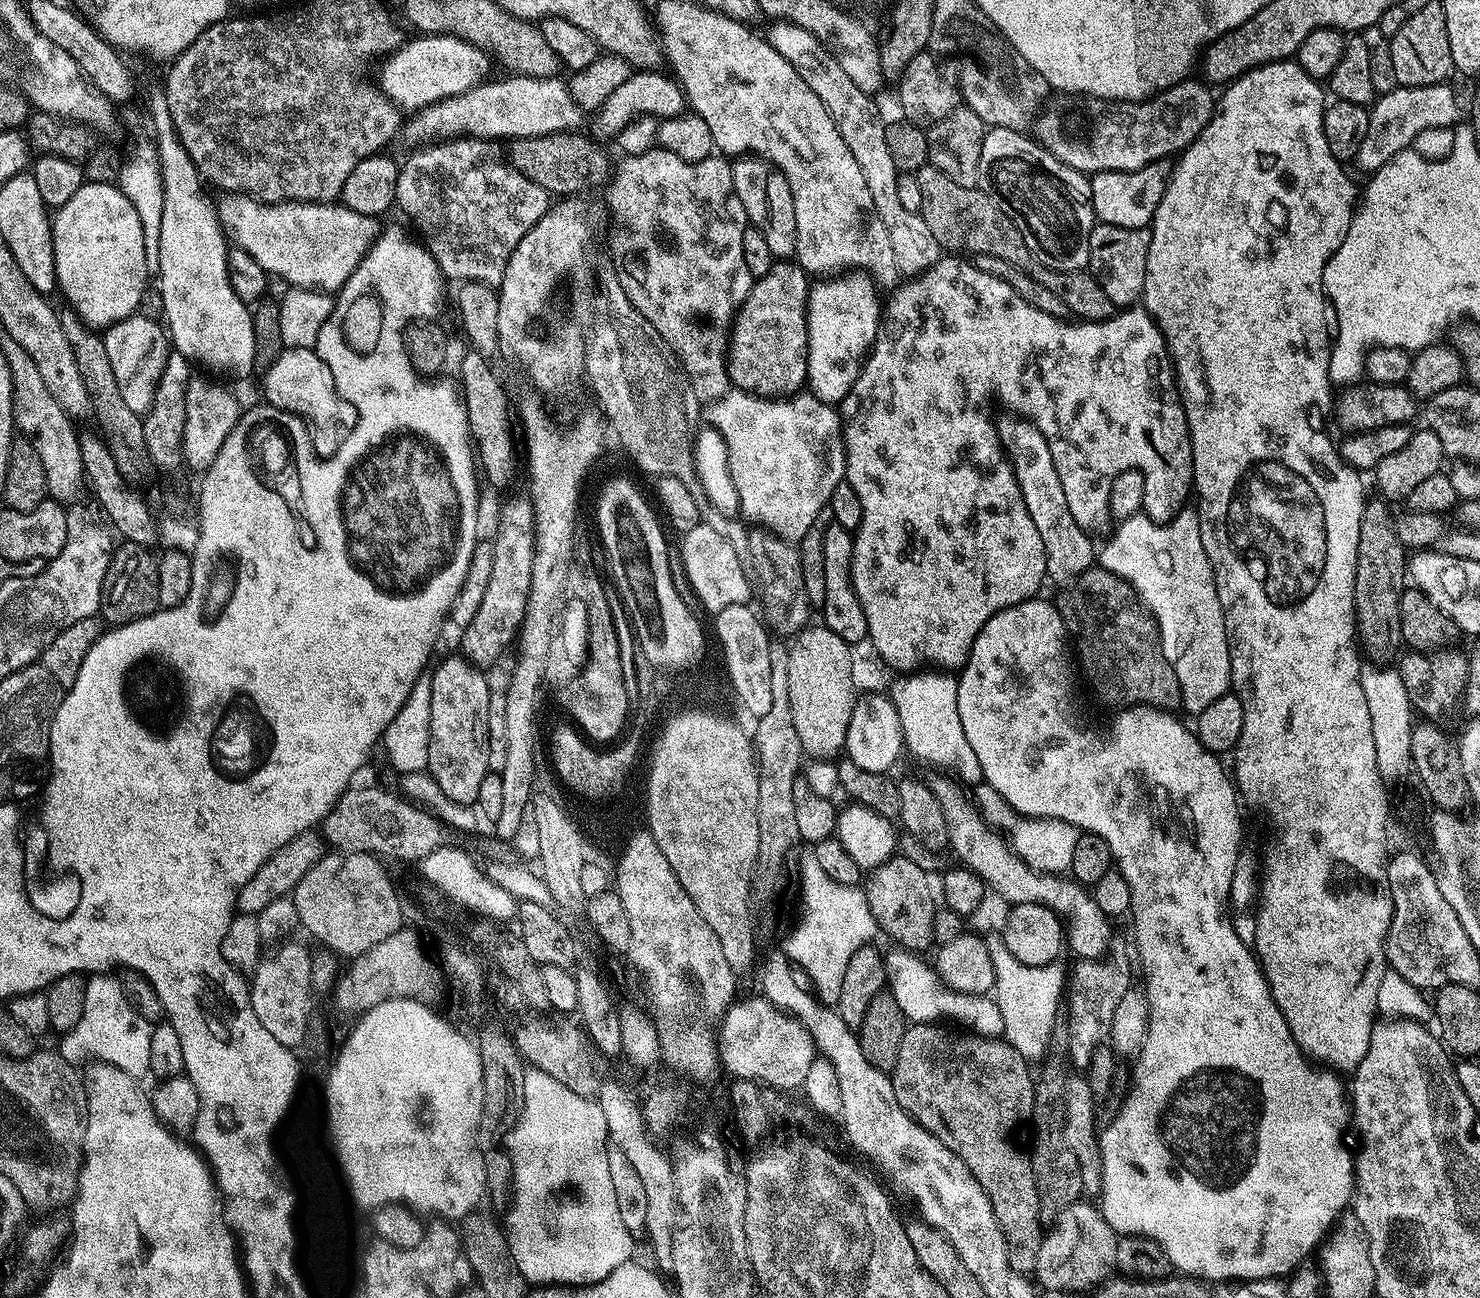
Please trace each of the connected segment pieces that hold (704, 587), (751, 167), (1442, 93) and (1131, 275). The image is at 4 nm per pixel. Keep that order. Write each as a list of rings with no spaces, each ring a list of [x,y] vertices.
[[[701,522],[692,530],[686,532],[681,540],[683,540],[682,562],[686,576],[701,604],[710,611],[710,614],[721,612],[727,606],[742,605],[751,601],[750,586],[752,588],[752,584],[746,578],[744,568],[740,562],[742,560],[741,555],[734,550],[734,546],[730,545],[730,542],[726,541],[726,538],[722,537],[722,534],[716,533],[710,526]]]
[[[745,154],[733,159],[731,165],[734,194],[738,194],[742,210],[746,210],[749,225],[762,234],[773,258],[795,257],[798,225],[794,222],[794,194],[790,194],[790,182],[786,182],[774,165],[758,156]]]
[[[1447,83],[1434,86],[1418,86],[1417,88],[1393,87],[1393,92],[1388,92],[1379,97],[1371,105],[1366,126],[1366,138],[1362,138],[1362,146],[1358,146],[1355,163],[1365,168],[1365,173],[1377,172],[1387,160],[1394,158],[1394,154],[1409,151],[1412,144],[1423,132],[1431,128],[1448,128],[1459,125],[1460,100],[1456,92],[1448,88]]]
[[[1093,223],[1087,271],[1097,280],[1103,293],[1115,306],[1132,306],[1143,297],[1146,282],[1146,258],[1150,258],[1151,227],[1127,228]]]

